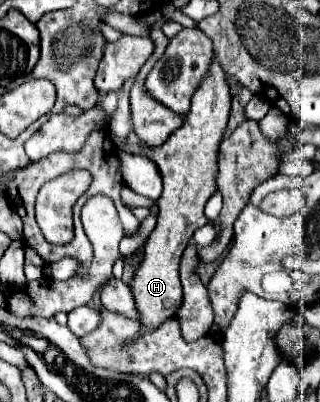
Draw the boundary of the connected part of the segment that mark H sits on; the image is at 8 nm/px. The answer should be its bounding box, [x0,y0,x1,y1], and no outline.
[131,58,231,328]

